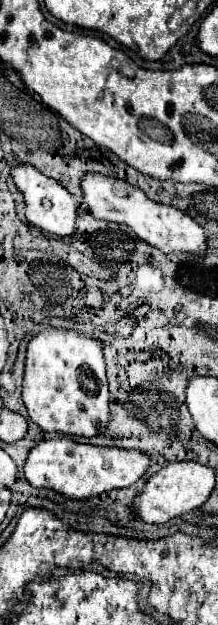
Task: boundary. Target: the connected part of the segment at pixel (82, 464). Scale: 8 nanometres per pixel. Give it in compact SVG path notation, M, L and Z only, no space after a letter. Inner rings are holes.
M57 437L39 443L31 449L25 463L25 479L37 489L53 489L69 499L89 499L103 491L121 489L135 483L149 467L151 459L145 453L119 447L95 447L77 443L69 437Z

